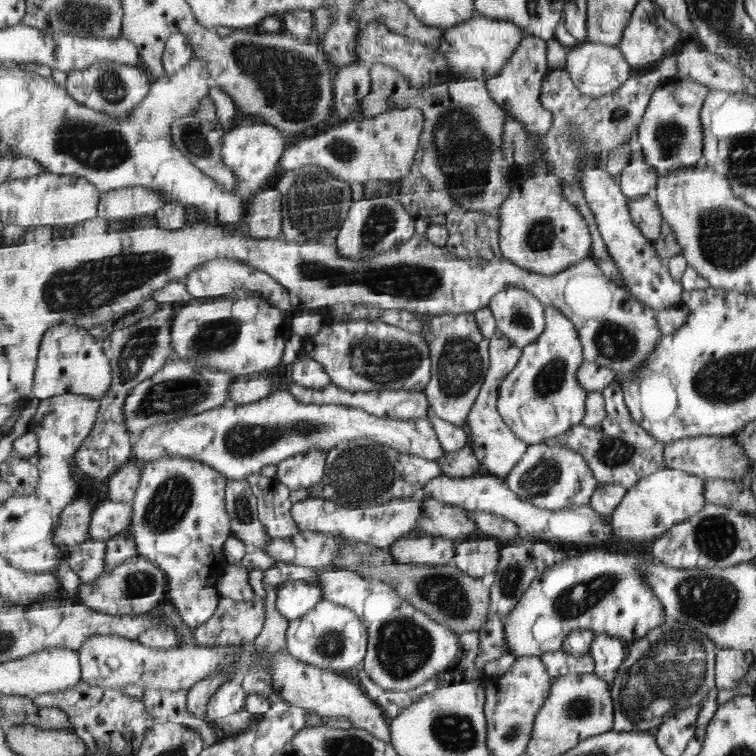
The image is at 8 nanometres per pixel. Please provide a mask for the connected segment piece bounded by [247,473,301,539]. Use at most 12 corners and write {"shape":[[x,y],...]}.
{"shape":[[274,477],[247,480],[270,538],[301,529],[292,515],[291,490]]}

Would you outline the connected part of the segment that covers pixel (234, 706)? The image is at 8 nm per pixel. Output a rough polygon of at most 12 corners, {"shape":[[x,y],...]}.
{"shape":[[242,679],[225,682],[210,701],[207,720],[241,712],[249,694]]}

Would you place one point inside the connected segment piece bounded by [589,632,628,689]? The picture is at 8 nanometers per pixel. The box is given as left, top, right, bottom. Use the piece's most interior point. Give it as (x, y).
(609, 653)

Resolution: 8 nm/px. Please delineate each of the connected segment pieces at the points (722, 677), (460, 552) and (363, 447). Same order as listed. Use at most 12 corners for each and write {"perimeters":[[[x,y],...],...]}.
{"perimeters":[[[745,650],[717,652],[717,689],[733,690],[754,662]],[[492,539],[456,545],[453,564],[481,579],[498,569]],[[373,439],[331,449],[309,496],[353,509],[418,497],[439,462]]]}

